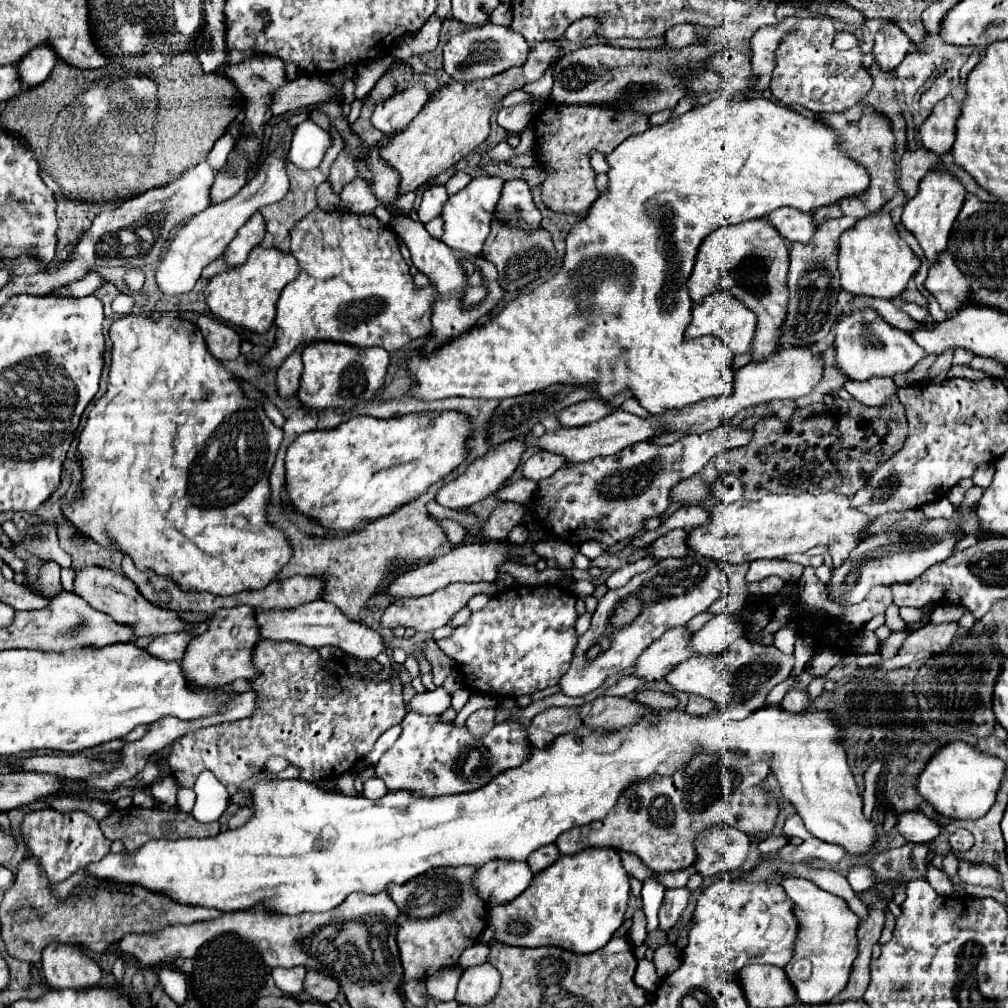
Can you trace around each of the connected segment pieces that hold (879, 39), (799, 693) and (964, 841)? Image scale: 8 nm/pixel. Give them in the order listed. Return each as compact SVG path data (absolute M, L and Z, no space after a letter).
M886 21L876 33L876 43L872 51L876 55L876 63L884 71L894 71L910 49L910 37L898 25L894 25L894 21Z
M790 689L782 699L782 707L786 711L804 711L810 707L810 695L806 689Z
M956 829L950 835L950 845L954 851L968 851L972 847L972 843L974 843L974 837L966 829Z

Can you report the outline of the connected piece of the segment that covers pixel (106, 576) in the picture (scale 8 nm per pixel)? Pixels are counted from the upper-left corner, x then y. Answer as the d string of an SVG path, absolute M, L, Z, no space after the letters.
M90 565L90 567L84 567L84 569L76 571L74 593L80 599L86 599L86 603L90 603L94 609L110 615L116 623L136 627L136 635L140 635L140 637L142 635L164 635L164 633L184 629L184 621L178 619L178 613L154 607L150 601L146 601L140 595L140 591L134 587L134 583L130 579L126 579L126 575L116 573L112 569L106 569L106 567Z

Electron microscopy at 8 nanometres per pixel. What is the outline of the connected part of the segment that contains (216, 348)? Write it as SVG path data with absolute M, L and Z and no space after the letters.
M200 315L196 323L206 339L208 351L216 359L230 361L240 355L240 335L236 333L234 327L214 319L212 315Z

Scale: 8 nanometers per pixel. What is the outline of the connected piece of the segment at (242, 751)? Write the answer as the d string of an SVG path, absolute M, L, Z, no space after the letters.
M262 639L262 641L256 645L256 649L254 649L254 665L262 671L262 675L260 675L258 679L252 679L252 681L254 681L254 691L256 691L258 697L260 697L258 709L256 709L256 713L254 713L252 717L242 719L242 721L220 723L220 725L212 725L212 727L198 729L181 737L170 747L170 769L172 769L172 775L176 777L176 781L178 781L182 787L194 787L196 777L198 777L204 769L212 771L212 773L216 775L216 779L218 779L222 785L226 785L226 787L242 787L252 775L256 775L258 771L264 769L264 763L266 763L266 759L268 759L270 755L282 755L282 757L286 757L294 767L300 769L300 779L304 779L304 781L332 779L332 777L336 777L336 775L340 775L340 773L350 771L350 769L358 763L358 759L366 757L366 755L372 751L376 739L378 739L386 729L390 729L392 725L402 723L402 719L404 719L404 715L406 715L406 703L404 703L404 699L402 699L402 685L400 685L400 683L396 683L396 681L380 681L380 683L376 683L376 681L364 681L364 679L360 679L360 677L352 677L352 675L346 671L344 663L340 663L340 661L336 661L336 659L334 659L334 661L324 661L324 659L320 659L320 655L318 655L316 649L308 649L308 647L290 643L290 641L278 641L278 643L274 643L274 641L270 641L270 639Z

